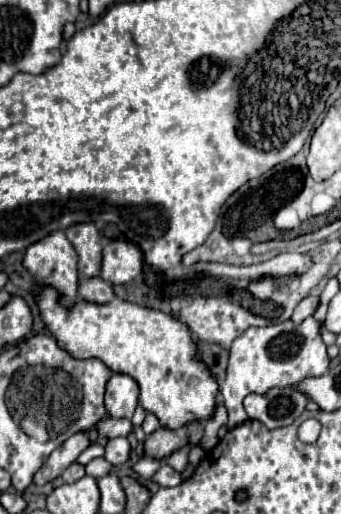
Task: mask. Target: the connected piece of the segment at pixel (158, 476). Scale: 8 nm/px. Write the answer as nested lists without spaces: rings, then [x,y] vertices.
[[[162,463],[162,467],[152,475],[152,481],[160,487],[176,487],[178,483],[182,483],[182,477],[168,463]]]

